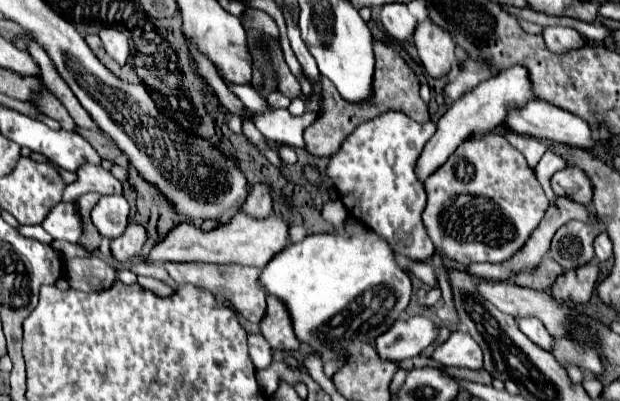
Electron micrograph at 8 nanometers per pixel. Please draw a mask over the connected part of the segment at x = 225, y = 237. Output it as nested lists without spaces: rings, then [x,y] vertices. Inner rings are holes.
[[[238,213],[228,225],[212,229],[208,233],[196,229],[190,223],[180,223],[174,231],[166,235],[162,243],[158,243],[148,261],[164,263],[164,261],[200,261],[212,265],[244,265],[244,267],[264,267],[276,253],[280,253],[288,245],[290,237],[288,223],[278,215],[268,215],[264,219],[248,217],[246,213]]]

